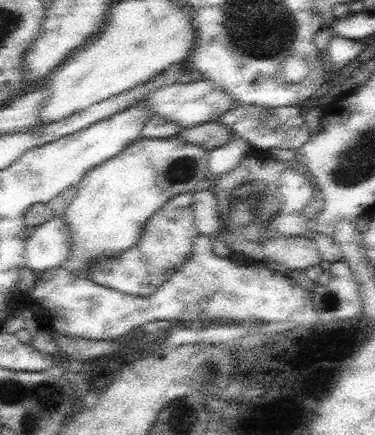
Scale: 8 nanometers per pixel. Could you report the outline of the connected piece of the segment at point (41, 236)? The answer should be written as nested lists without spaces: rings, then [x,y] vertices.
[[[62,215],[29,230],[27,237],[26,267],[37,275],[62,267],[71,258],[71,234]]]

